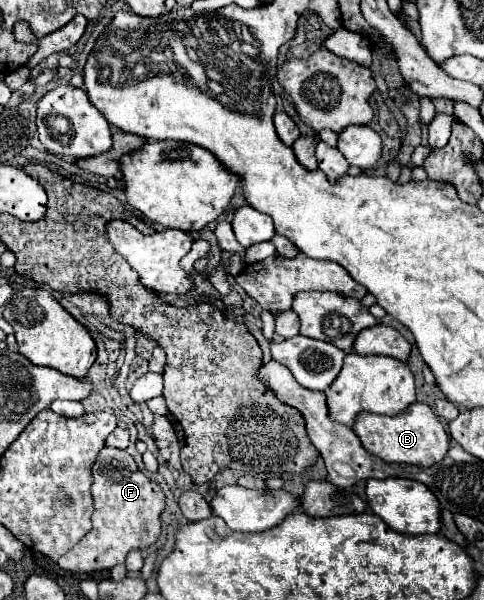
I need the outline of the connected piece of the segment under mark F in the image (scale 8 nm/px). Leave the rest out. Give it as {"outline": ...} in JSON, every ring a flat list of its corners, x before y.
{"outline":[[103,447,93,465,93,485,91,493,95,499,93,511,93,529,81,543,77,543,67,555,57,563,63,571,71,573,93,573,113,569,119,563,125,563,125,557,133,549,151,547,161,535,161,513,165,511,165,493,159,483,149,479,139,471,133,457,123,449]]}

